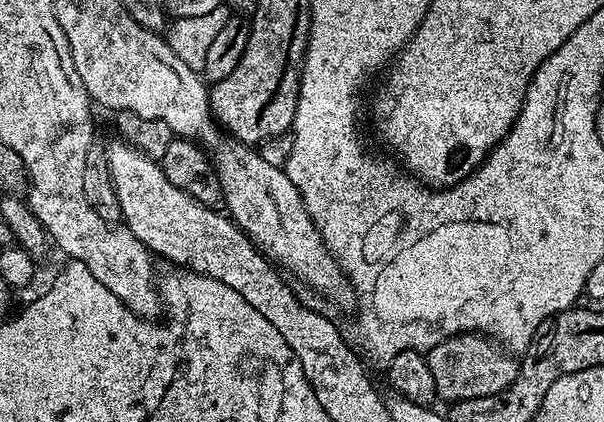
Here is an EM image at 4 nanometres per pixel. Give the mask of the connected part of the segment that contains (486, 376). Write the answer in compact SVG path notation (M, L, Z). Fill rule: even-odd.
M460 333L457 337L449 337L443 343L436 345L435 348L428 350L427 357L429 357L427 372L435 379L438 398L442 402L445 400L445 403L490 397L511 387L511 383L519 375L519 361L514 354L498 344L496 340L476 333Z

